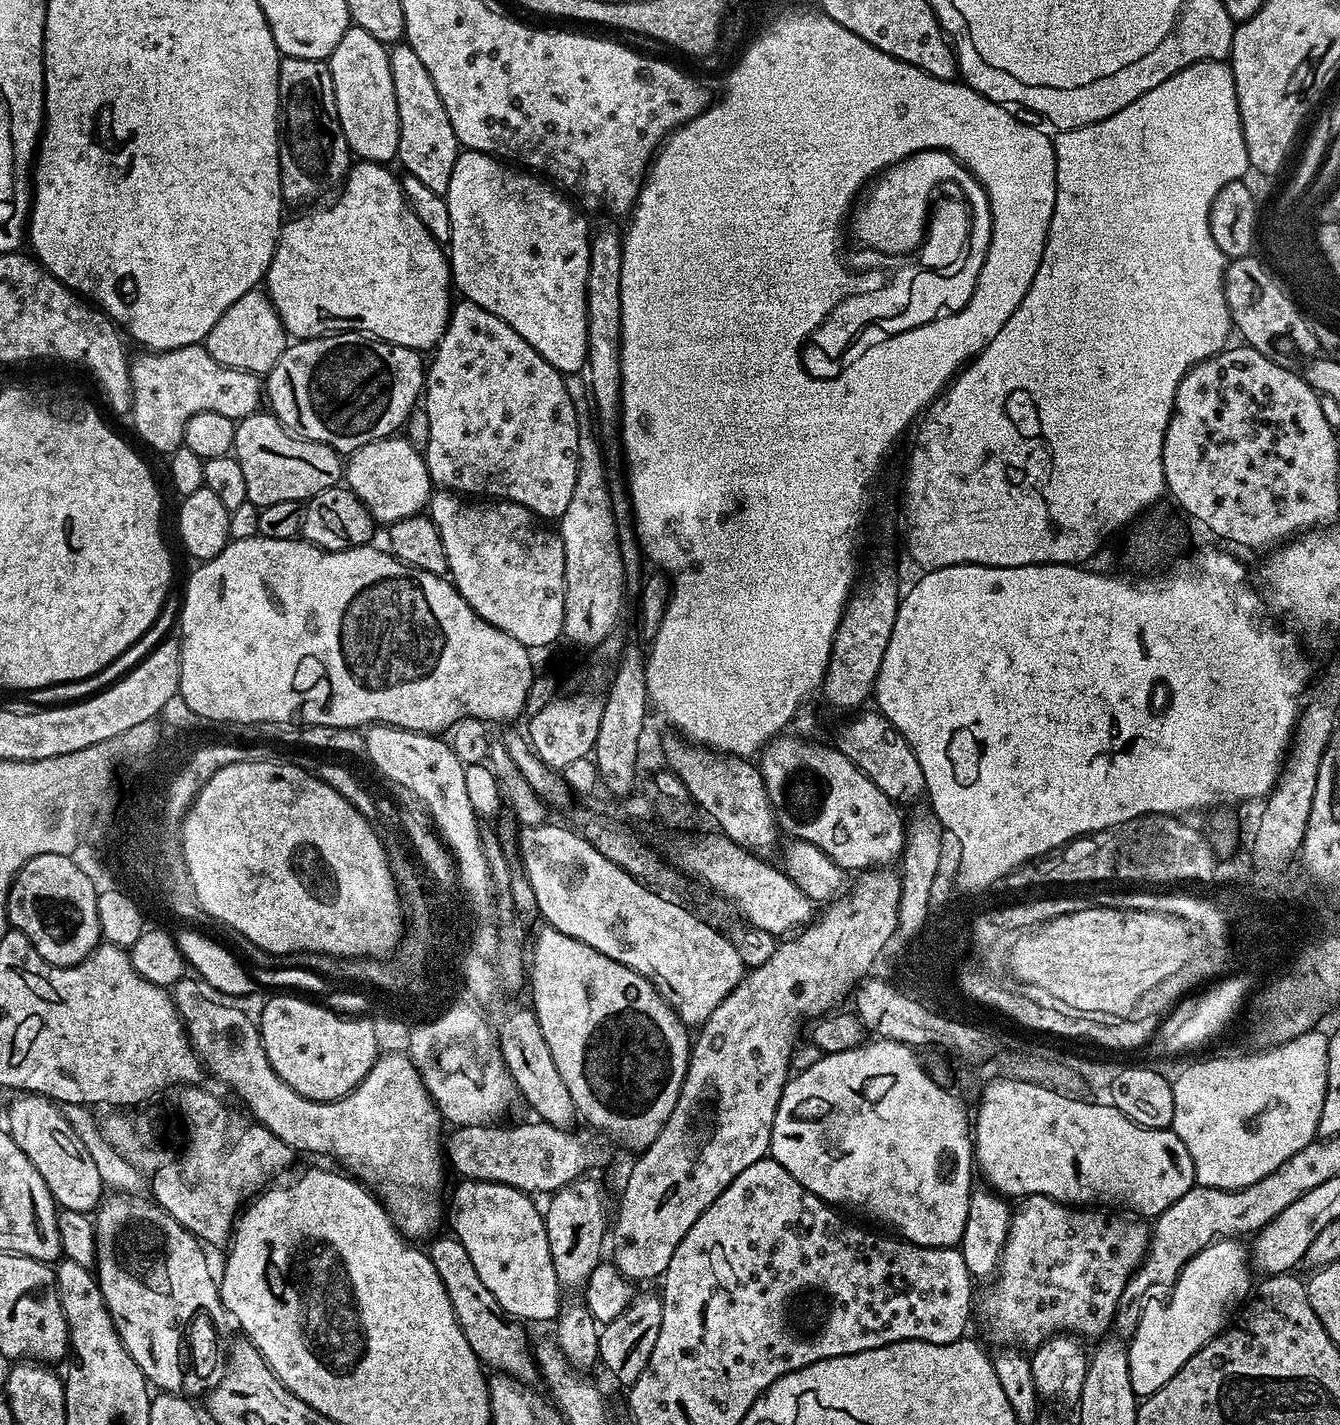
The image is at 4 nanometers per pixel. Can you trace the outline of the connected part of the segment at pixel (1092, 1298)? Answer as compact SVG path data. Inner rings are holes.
M1030 1196L1021 1204L1024 1205L1013 1211L1012 1226L1008 1231L1004 1253L1000 1255L1000 1267L996 1269L994 1279L991 1281L993 1284L985 1290L984 1297L981 1300L979 1297L978 1300L978 1320L980 1316L980 1324L984 1327L985 1334L996 1343L996 1346L1019 1346L1024 1350L1035 1350L1049 1336L1059 1336L1061 1334L1071 1334L1077 1338L1085 1338L1084 1336L1103 1337L1107 1333L1104 1331L1113 1327L1118 1302L1126 1290L1128 1279L1133 1276L1140 1264L1143 1263L1144 1257L1148 1255L1149 1225L1143 1219L1129 1218L1127 1215L1117 1214L1112 1210L1093 1210L1088 1206L1060 1204L1057 1200L1051 1200L1048 1196Z

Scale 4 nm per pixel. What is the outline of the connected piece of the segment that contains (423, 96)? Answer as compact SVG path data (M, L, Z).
M407 42L391 45L390 78L394 78L394 94L398 102L398 164L401 164L407 175L418 178L426 190L435 196L444 196L450 186L450 170L454 170L454 162L458 155L458 145L454 126L450 126L450 118L446 115L446 106L442 106L442 98L438 94L438 86L434 86L434 78L426 66L422 66L418 54Z

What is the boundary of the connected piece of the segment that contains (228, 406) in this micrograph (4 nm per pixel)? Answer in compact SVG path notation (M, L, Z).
M203 343L182 346L178 350L166 350L165 352L139 353L141 356L131 357L128 369L132 375L132 411L130 419L136 423L136 432L156 452L171 454L174 449L181 447L184 442L186 422L194 418L194 414L213 412L214 414L226 414L226 418L234 421L245 420L253 416L262 408L262 380L257 373L238 370L230 366L222 366L210 358L210 354Z

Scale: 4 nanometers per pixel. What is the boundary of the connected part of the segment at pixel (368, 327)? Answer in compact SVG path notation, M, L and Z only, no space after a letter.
M371 162L353 163L339 189L340 197L333 204L328 204L325 208L316 208L313 212L304 212L301 216L294 217L293 220L285 219L281 223L280 237L276 240L276 249L268 267L266 291L269 298L272 299L274 310L289 337L296 340L309 340L315 336L330 336L333 332L363 332L391 344L417 350L425 350L424 348L432 350L440 343L442 334L448 325L448 314L454 303L450 256L430 234L430 230L426 230L426 226L422 226L422 222L414 214L412 205L408 203L408 197L404 195L401 181L398 176L396 180L395 174L388 168L391 167Z

